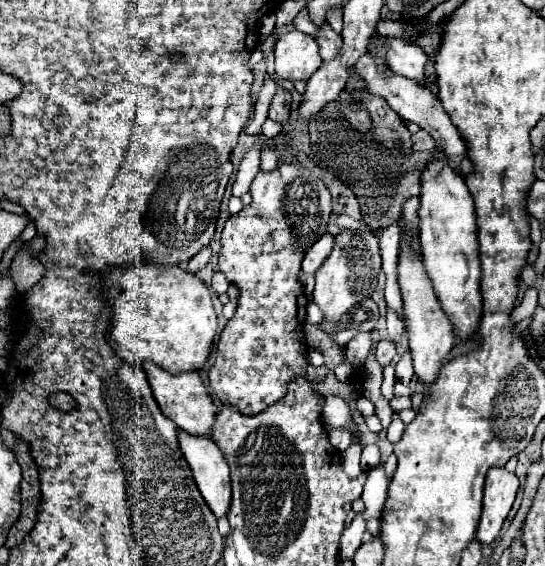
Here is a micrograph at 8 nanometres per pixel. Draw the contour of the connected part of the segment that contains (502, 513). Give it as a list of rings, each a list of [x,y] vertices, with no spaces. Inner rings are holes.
[[[491,468],[485,480],[485,496],[483,496],[483,512],[477,528],[477,540],[481,544],[491,544],[515,502],[515,494],[519,488],[519,478],[515,472],[505,468]]]

